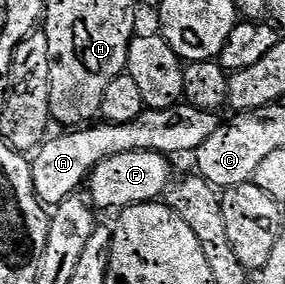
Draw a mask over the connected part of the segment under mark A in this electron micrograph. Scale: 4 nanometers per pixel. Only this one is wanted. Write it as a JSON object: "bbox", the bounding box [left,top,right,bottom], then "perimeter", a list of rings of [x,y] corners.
{"bbox":[30,105,220,205],"perimeter":[[[179,105],[177,107],[169,107],[163,111],[144,110],[140,113],[140,117],[136,117],[136,121],[128,121],[127,123],[115,123],[113,125],[101,125],[102,127],[94,127],[98,125],[90,125],[85,129],[70,129],[66,135],[58,135],[47,138],[46,142],[38,148],[33,156],[34,164],[30,167],[30,179],[34,182],[34,191],[38,194],[37,202],[42,205],[57,205],[65,199],[69,199],[71,195],[79,190],[78,186],[85,184],[93,175],[94,170],[103,163],[108,157],[116,157],[120,153],[132,153],[133,151],[155,151],[167,157],[175,157],[174,155],[182,155],[185,151],[190,153],[197,152],[200,145],[204,145],[208,141],[208,137],[212,137],[212,133],[216,133],[220,126],[219,116],[212,111],[204,109],[196,109],[189,105]]]}

